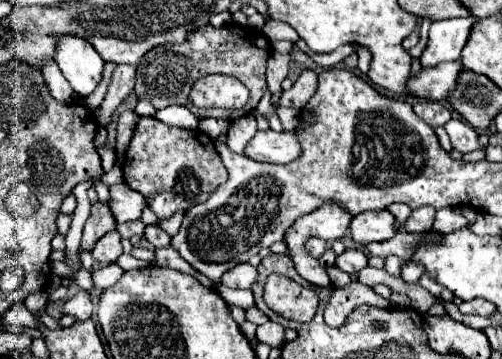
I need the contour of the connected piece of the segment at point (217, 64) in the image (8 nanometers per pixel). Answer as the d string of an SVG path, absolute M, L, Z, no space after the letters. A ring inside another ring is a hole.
M227 27L221 29L197 29L189 35L189 39L181 45L161 45L155 47L153 51L149 51L139 67L137 67L137 85L135 85L135 93L139 97L145 97L151 101L151 105L155 109L163 109L169 105L183 105L189 107L190 111L198 117L198 108L195 107L188 98L189 89L193 87L193 83L201 77L201 75L209 75L209 73L221 73L221 75L231 75L235 79L239 79L251 93L245 111L233 111L227 113L225 119L237 119L249 111L253 111L257 107L257 103L261 101L263 93L267 91L267 81L265 81L265 67L267 67L267 59L271 55L271 45L269 41L253 29L247 27L235 27L227 33ZM207 31L207 39L201 39L199 43L199 33ZM197 37L197 41L195 41Z

